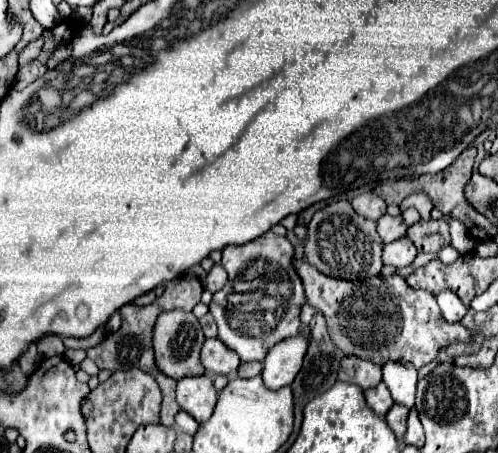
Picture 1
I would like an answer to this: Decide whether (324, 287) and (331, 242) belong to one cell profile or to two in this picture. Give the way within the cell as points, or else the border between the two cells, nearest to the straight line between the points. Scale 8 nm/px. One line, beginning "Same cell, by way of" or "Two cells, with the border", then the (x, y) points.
Two cells, with the border (304, 258), (315, 266), (319, 272), (331, 278), (361, 281), (381, 275)

